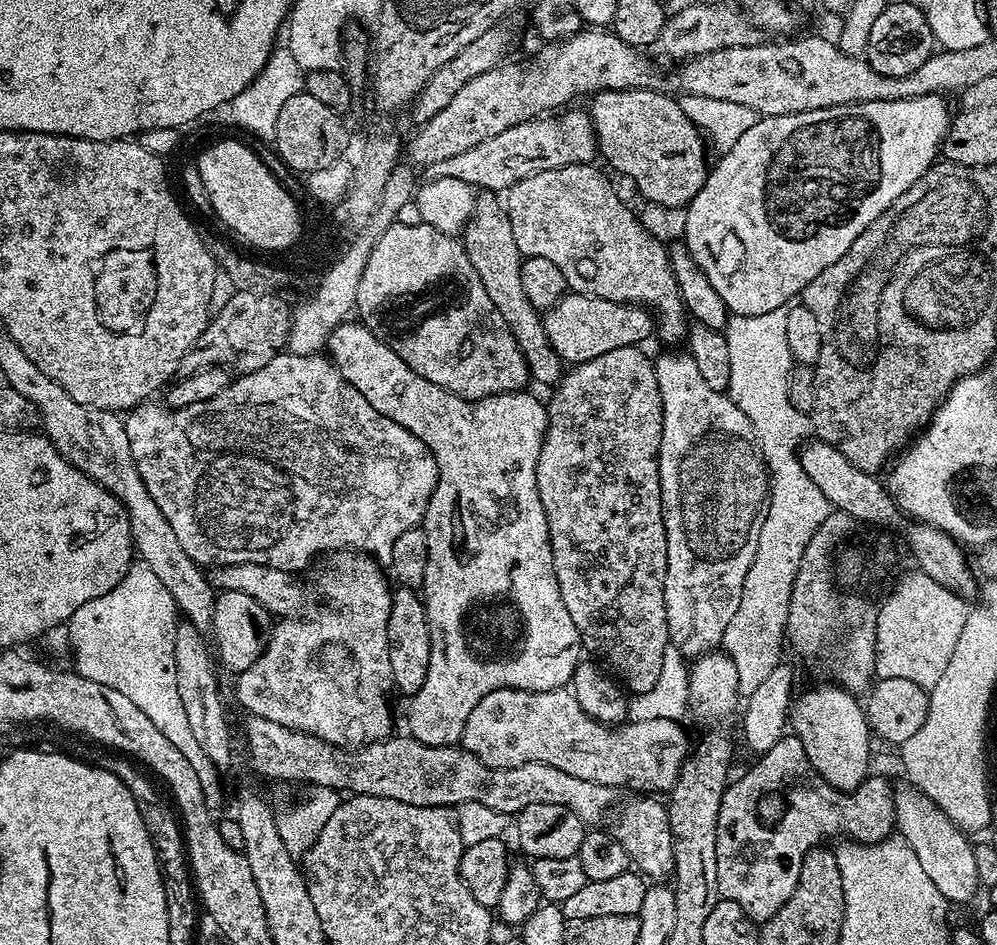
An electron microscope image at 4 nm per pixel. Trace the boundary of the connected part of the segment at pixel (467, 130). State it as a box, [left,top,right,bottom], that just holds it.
[406,30,661,166]

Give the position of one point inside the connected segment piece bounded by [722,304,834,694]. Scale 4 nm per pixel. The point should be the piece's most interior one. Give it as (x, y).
(760, 361)

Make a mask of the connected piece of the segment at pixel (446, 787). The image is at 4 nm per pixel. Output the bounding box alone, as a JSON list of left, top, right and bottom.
[243,714,618,826]

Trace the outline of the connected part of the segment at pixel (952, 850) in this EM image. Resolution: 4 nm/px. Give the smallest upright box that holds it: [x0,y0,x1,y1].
[894,788,981,905]

